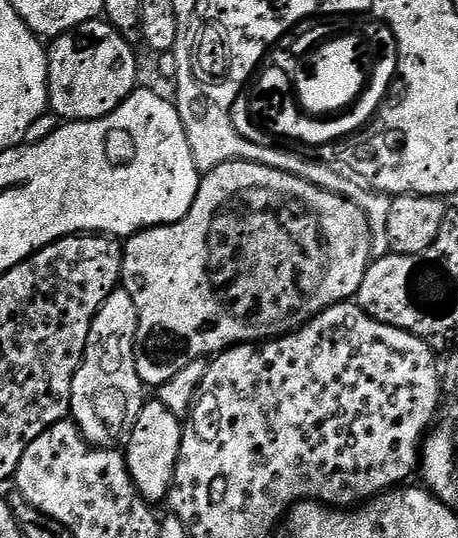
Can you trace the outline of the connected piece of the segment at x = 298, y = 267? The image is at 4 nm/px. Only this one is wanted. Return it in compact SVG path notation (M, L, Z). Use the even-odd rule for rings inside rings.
M226 161L213 171L202 174L199 190L193 199L193 207L177 223L172 225L153 225L142 229L139 233L126 238L123 245L123 276L121 287L137 303L137 335L135 336L135 362L137 375L144 386L158 387L169 383L175 375L185 370L194 360L210 358L224 349L232 349L235 345L250 345L260 341L273 341L276 337L286 337L303 328L317 314L323 313L331 305L339 305L342 301L351 301L356 296L365 279L365 273L371 266L371 224L349 199L341 195L333 195L297 175L289 175L285 171L277 171L273 167L265 167L252 161Z

